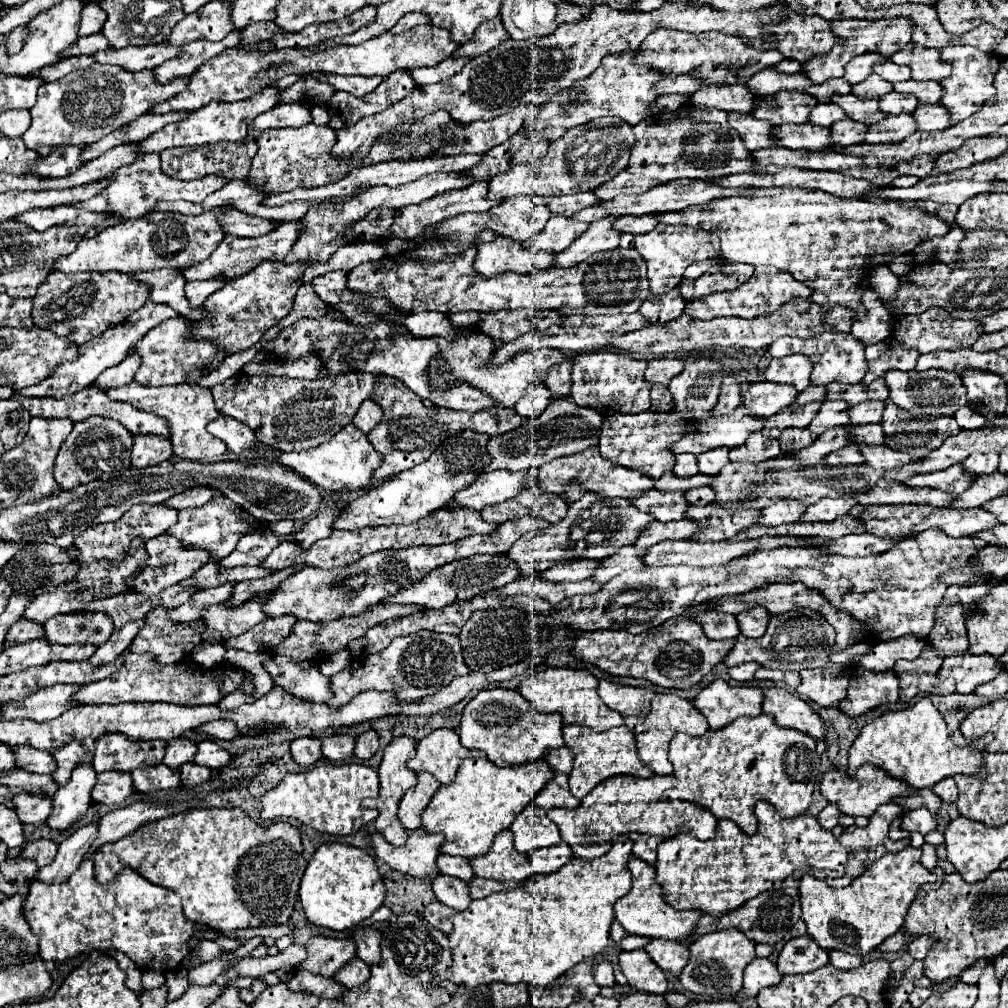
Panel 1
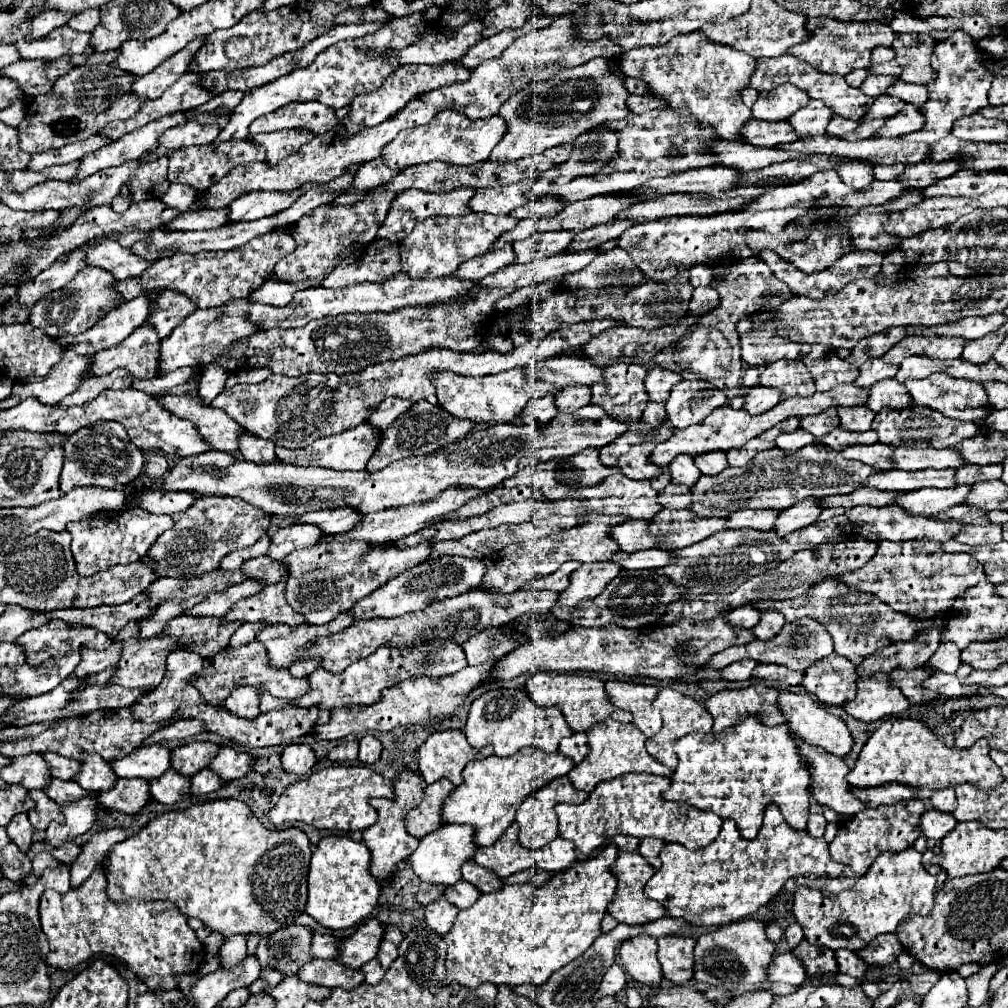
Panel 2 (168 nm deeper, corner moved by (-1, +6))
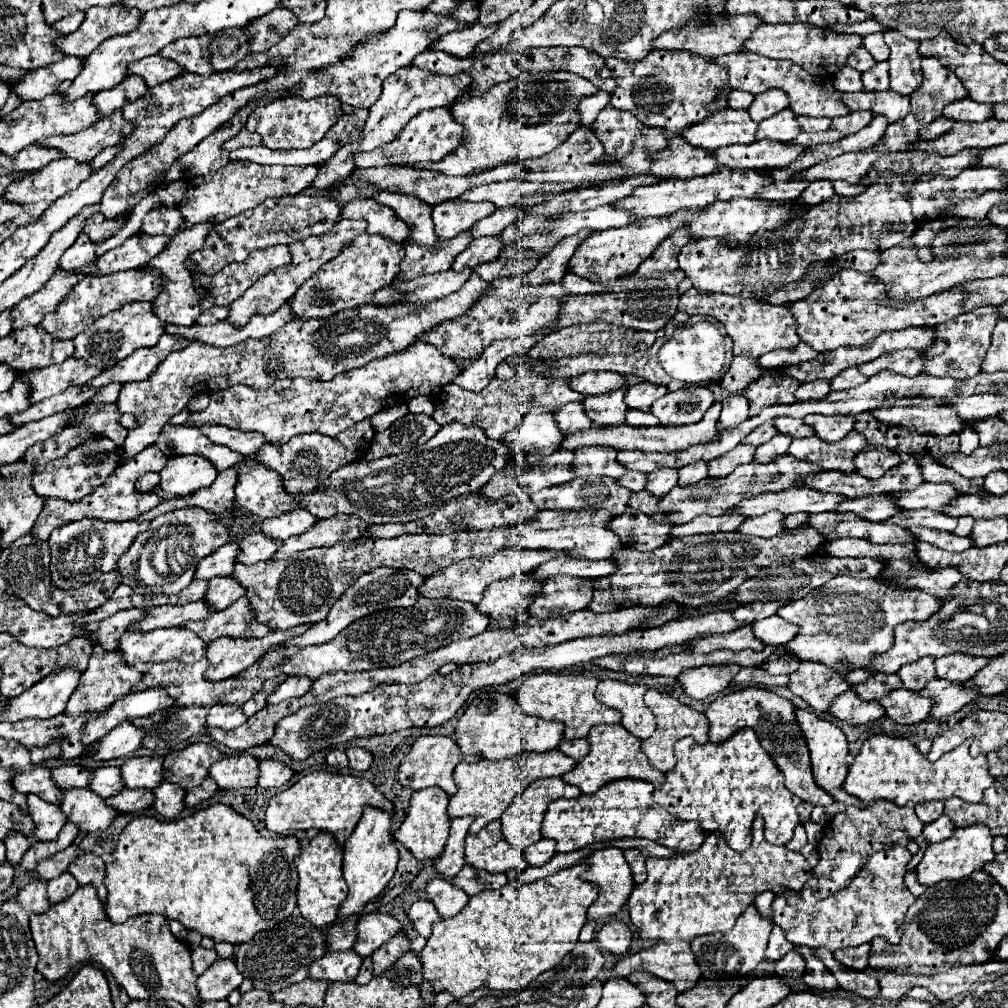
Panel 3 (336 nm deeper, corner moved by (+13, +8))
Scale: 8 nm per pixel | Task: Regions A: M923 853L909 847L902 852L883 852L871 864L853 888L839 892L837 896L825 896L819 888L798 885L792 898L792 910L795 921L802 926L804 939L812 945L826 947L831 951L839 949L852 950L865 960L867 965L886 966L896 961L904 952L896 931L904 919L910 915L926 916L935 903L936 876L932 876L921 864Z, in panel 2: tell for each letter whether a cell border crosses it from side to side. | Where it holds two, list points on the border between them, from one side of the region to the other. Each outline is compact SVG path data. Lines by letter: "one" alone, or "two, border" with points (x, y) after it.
A: two, border (895, 932), (886, 931), (879, 933), (860, 950), (855, 952)

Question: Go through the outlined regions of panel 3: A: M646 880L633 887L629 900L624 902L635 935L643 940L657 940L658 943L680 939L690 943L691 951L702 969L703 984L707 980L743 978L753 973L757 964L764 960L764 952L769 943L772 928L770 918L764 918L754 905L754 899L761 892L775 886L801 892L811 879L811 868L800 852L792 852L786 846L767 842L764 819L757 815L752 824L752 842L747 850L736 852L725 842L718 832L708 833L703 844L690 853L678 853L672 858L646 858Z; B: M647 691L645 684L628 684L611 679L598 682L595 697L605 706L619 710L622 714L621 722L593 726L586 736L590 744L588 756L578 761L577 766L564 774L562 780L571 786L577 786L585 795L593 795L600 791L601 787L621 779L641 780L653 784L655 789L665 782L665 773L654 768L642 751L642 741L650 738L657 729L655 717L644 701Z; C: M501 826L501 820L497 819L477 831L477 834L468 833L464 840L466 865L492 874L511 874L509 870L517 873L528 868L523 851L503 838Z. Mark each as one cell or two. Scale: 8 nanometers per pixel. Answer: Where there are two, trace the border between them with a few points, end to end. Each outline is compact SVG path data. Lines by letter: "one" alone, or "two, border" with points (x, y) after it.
A: two, border (753, 903), (742, 912), (727, 931), (700, 935), (690, 943)
B: two, border (620, 722), (627, 730), (642, 740)
C: one

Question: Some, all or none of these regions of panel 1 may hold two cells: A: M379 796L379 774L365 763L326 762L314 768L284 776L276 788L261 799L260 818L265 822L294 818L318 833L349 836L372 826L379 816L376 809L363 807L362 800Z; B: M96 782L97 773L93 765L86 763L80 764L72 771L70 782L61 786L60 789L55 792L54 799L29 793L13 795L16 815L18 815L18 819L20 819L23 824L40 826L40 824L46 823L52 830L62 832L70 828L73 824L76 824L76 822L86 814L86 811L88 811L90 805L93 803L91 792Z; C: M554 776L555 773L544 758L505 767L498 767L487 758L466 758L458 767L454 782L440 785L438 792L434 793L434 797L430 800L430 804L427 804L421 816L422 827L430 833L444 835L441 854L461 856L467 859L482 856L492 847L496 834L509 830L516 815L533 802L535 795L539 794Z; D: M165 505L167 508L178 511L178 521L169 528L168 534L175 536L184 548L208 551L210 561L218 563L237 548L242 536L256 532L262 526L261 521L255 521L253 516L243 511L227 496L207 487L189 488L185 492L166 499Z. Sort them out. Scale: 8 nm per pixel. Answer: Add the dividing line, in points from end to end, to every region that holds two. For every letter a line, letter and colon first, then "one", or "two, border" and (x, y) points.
A: one
B: two, border (53, 799), (52, 811), (46, 822)
C: one
D: two, border (216, 492), (202, 505), (188, 507), (178, 513)

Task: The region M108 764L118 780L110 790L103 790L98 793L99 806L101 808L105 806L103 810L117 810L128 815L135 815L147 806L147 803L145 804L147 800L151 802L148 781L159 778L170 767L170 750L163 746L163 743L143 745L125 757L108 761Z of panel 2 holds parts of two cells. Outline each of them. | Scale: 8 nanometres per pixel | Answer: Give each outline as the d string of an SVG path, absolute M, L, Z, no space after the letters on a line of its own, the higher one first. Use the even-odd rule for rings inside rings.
M163 743L143 745L122 758L108 761L118 778L139 778L151 781L170 767L170 750Z
M118 778L110 790L98 793L99 806L103 810L117 810L135 815L151 802L148 781L139 778Z

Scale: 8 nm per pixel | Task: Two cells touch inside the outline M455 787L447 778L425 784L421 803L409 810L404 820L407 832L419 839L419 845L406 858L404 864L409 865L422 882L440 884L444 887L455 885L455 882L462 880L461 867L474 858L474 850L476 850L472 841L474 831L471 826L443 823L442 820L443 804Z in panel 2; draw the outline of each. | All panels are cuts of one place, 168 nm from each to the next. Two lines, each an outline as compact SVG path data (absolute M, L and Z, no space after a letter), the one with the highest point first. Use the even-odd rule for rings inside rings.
M447 778L424 785L421 803L409 810L404 820L407 832L411 836L421 839L423 835L427 835L443 825L442 807L455 787Z
M443 823L437 830L431 831L419 839L416 850L406 858L409 865L422 882L440 884L444 887L455 885L462 880L461 867L474 858L475 844L472 841L474 831L469 825Z

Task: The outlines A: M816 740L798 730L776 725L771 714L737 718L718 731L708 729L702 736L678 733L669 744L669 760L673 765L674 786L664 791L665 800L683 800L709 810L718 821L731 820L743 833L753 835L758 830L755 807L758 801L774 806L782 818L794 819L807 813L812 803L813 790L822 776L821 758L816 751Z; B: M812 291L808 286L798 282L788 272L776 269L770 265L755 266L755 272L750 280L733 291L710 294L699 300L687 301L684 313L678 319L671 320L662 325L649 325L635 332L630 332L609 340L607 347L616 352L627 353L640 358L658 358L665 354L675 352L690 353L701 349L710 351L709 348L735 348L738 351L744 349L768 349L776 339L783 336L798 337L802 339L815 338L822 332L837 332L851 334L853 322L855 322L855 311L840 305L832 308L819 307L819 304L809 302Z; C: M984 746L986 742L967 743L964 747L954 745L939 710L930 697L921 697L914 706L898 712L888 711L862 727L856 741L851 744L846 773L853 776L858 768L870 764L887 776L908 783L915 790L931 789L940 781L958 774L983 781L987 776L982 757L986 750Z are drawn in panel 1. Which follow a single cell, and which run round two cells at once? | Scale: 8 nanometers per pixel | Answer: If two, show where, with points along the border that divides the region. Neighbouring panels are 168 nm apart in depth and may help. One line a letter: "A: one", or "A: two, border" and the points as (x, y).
A: one
B: two, border (808, 299), (792, 298), (776, 311), (752, 318), (720, 316), (697, 319), (683, 314)
C: one

